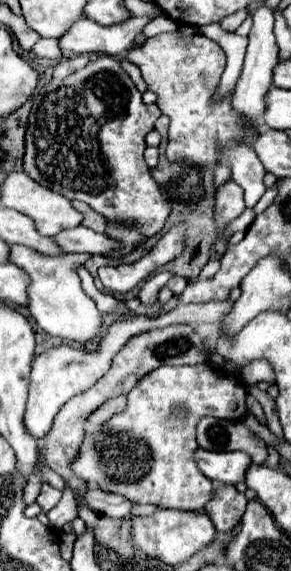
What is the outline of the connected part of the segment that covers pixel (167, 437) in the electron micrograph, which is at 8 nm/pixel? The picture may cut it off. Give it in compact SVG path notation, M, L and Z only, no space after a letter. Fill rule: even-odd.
M206 363L200 365L182 365L182 367L158 367L146 377L138 381L138 385L128 393L128 405L122 413L116 413L108 423L100 427L100 433L90 435L86 433L80 453L76 461L72 461L72 471L76 477L80 477L88 485L96 485L104 489L106 493L120 493L128 497L128 501L134 501L134 505L160 505L160 507L172 507L182 511L196 511L202 509L214 495L214 483L206 479L194 463L192 453L198 449L196 443L196 425L200 417L214 415L216 418L242 421L248 413L246 409L246 387L242 391L240 381L236 381L230 373L210 367ZM244 393L244 413L240 413L240 401ZM174 405L186 405L188 407L188 419L182 423L170 421L170 413Z

